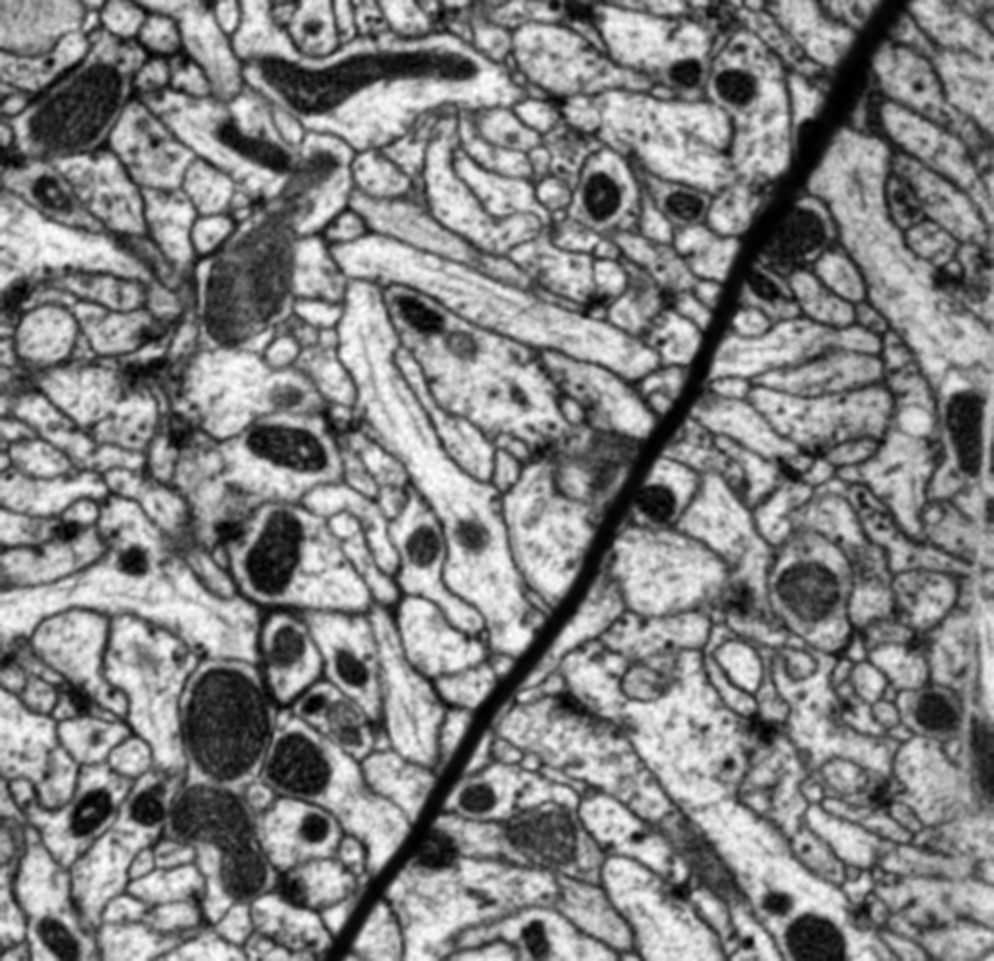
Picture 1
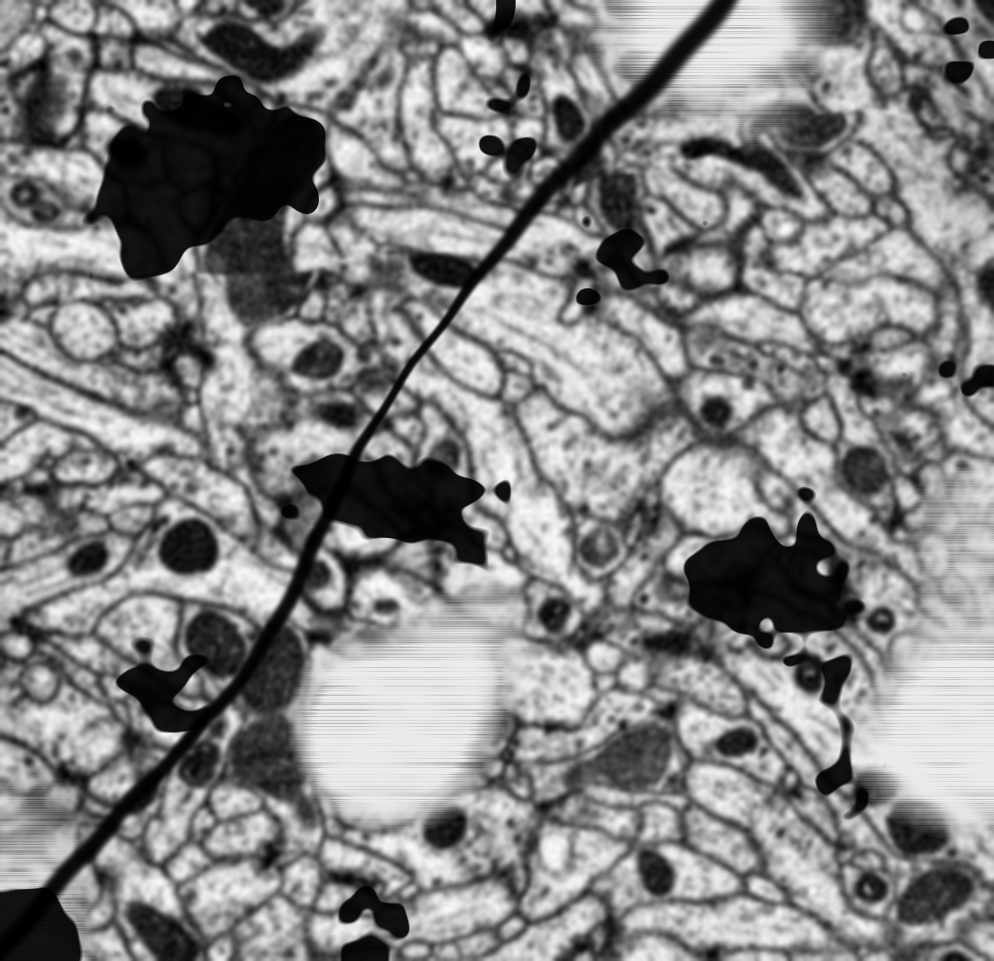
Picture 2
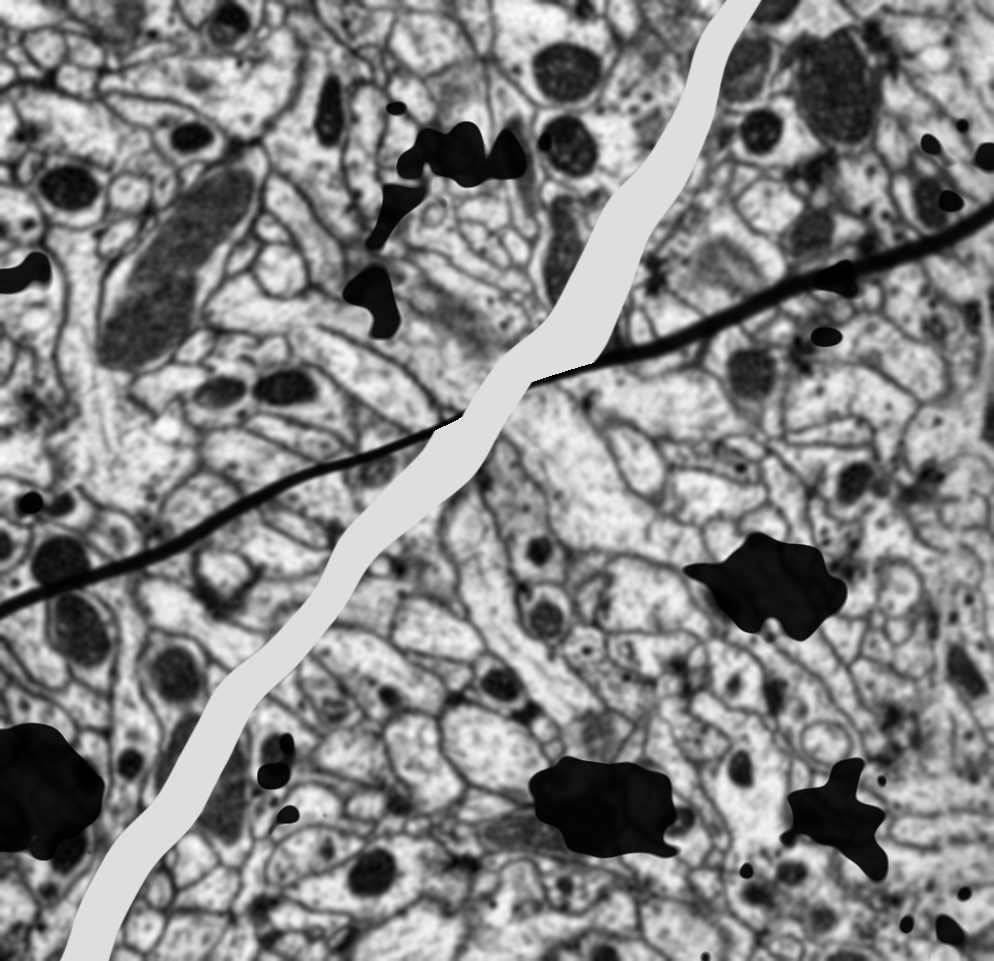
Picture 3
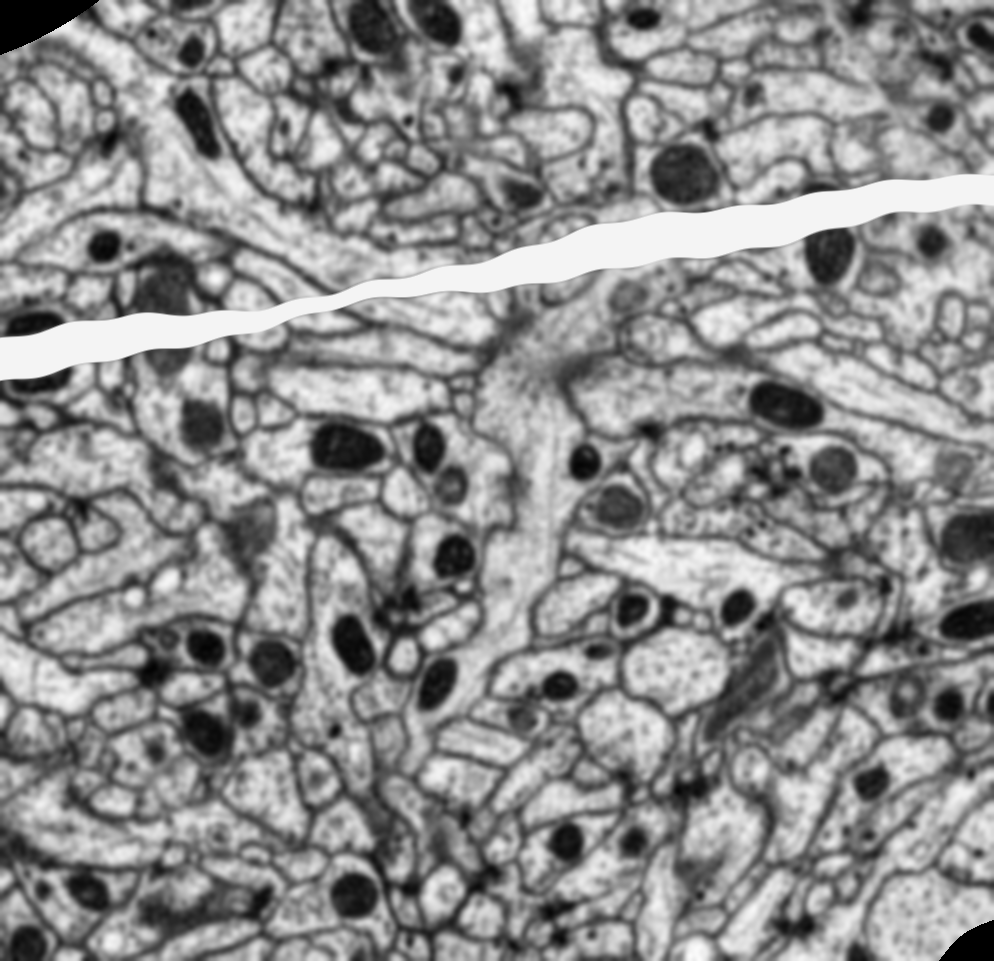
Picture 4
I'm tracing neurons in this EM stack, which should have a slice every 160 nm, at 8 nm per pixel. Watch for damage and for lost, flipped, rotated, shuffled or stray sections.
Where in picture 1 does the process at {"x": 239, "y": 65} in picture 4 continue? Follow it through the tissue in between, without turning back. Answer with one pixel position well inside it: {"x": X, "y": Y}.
{"x": 539, "y": 115}

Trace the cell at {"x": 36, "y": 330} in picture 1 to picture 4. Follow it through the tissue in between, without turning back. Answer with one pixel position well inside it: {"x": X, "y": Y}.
{"x": 49, "y": 543}

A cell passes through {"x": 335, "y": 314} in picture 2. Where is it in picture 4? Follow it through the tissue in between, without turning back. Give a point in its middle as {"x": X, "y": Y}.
{"x": 272, "y": 413}

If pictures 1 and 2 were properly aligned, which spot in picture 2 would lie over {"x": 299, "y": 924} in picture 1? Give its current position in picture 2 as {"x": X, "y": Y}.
{"x": 366, "y": 862}

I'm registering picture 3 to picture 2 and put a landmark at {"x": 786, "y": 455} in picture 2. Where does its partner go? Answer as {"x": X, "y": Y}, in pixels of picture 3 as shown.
{"x": 724, "y": 549}

